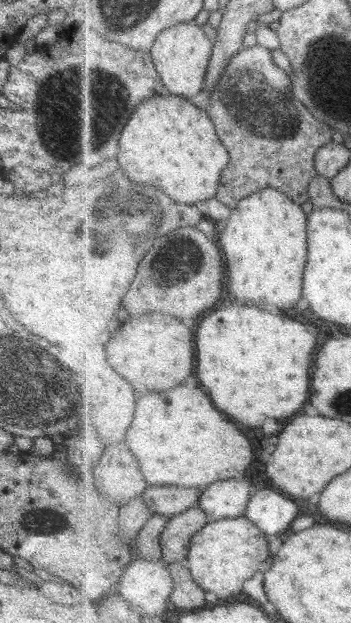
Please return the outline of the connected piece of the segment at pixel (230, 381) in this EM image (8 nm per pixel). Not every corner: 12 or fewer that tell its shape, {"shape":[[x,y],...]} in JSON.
{"shape":[[260,306],[200,327],[218,409],[262,427],[313,395],[320,339]]}

